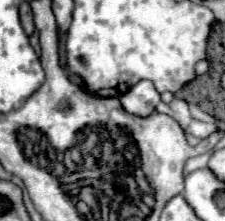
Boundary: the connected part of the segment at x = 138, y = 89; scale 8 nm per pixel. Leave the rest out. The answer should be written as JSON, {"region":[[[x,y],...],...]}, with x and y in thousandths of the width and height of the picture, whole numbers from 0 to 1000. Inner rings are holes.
{"region":[[[622,362],[551,434],[533,434],[533,471],[560,507],[649,534],[693,507],[693,480],[711,471],[711,425],[684,380],[667,380],[667,362]]]}

